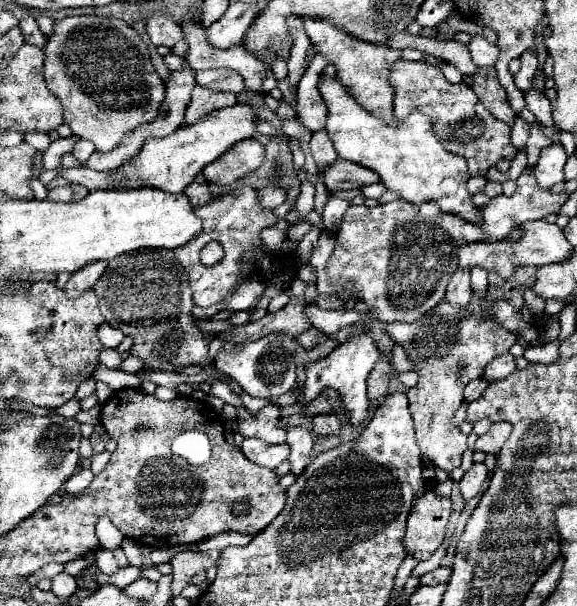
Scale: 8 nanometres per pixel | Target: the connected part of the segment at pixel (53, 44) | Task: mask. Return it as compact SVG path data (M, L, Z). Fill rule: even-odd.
M75 16L57 22L53 34L47 36L45 46L45 82L47 88L61 100L65 124L71 132L93 142L99 152L109 152L129 130L151 122L165 98L165 84L151 64L147 44L129 24L115 18L105 20L97 16Z

